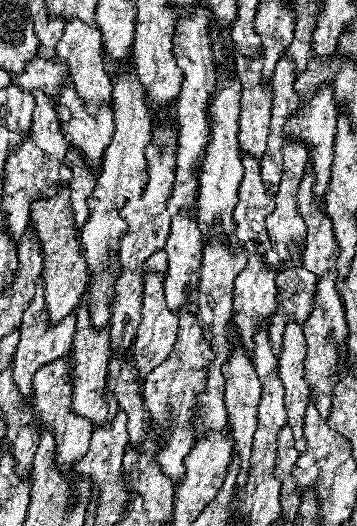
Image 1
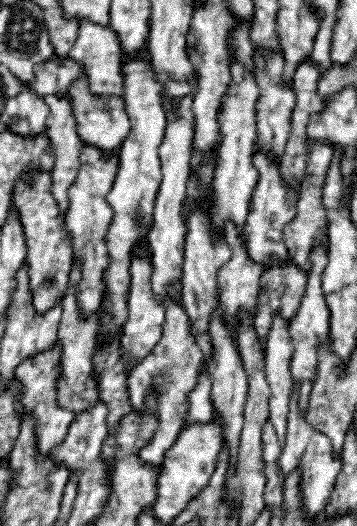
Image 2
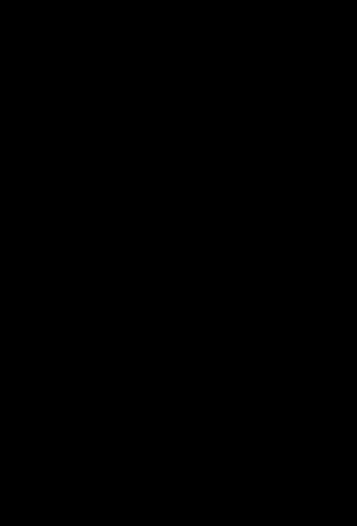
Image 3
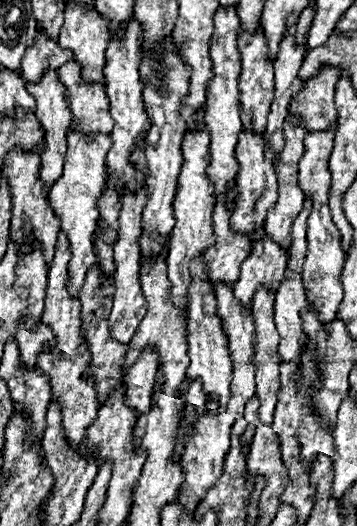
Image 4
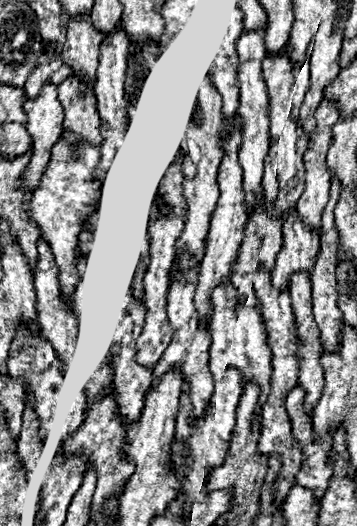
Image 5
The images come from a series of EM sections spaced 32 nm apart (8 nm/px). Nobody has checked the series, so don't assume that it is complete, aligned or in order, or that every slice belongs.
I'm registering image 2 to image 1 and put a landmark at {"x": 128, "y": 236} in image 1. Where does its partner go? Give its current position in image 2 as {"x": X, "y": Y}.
{"x": 113, "y": 223}

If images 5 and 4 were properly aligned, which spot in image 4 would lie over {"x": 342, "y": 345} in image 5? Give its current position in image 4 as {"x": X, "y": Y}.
{"x": 300, "y": 352}

